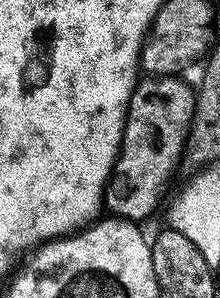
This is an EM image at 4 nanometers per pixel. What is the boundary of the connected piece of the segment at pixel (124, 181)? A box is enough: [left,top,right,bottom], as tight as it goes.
[105,73,196,221]

